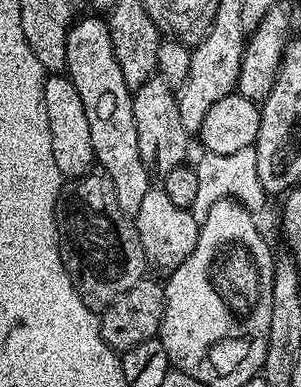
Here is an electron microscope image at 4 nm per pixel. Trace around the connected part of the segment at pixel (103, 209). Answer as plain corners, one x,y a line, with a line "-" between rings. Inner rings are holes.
89,171
82,177
63,182
62,192
56,200
56,237
60,241
62,263
86,307
103,311
118,299
118,295
130,291
134,283
145,280
146,262
136,226
118,207
118,199
114,199
114,183
110,183
102,171

